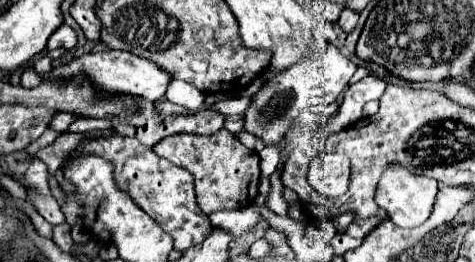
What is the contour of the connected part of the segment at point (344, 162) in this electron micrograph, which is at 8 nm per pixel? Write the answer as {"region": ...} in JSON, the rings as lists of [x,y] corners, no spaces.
{"region":[[[341,154],[317,156],[307,174],[309,184],[325,198],[339,198],[349,186],[349,160]]]}

